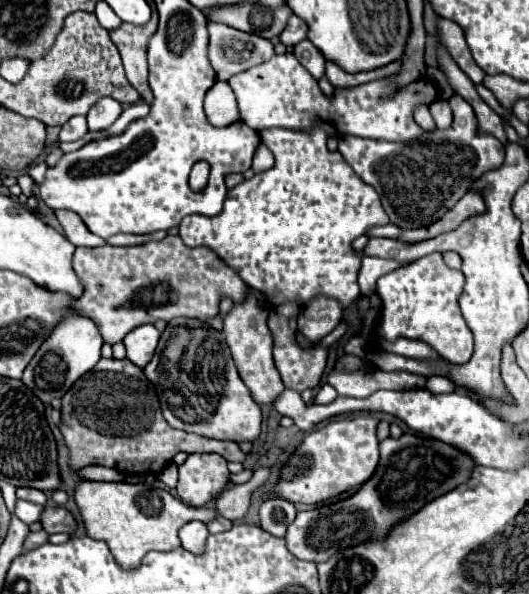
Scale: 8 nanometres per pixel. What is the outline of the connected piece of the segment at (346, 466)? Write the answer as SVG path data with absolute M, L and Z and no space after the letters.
M360 415L330 421L328 425L308 433L290 459L282 465L280 481L274 487L274 493L290 503L316 505L364 485L380 461L380 441L376 437L378 423L380 421L376 417Z

